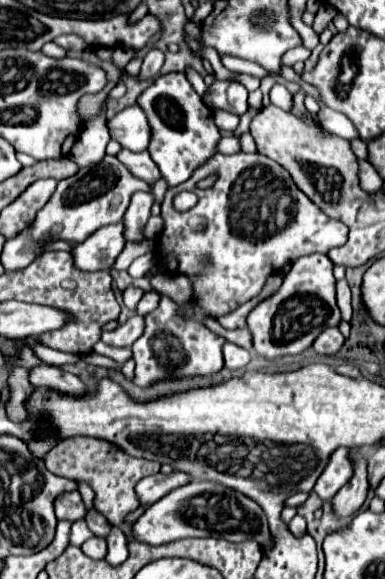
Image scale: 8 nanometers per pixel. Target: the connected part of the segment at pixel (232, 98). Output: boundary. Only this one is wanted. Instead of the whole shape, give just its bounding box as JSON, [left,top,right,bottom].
[202,80,248,114]

